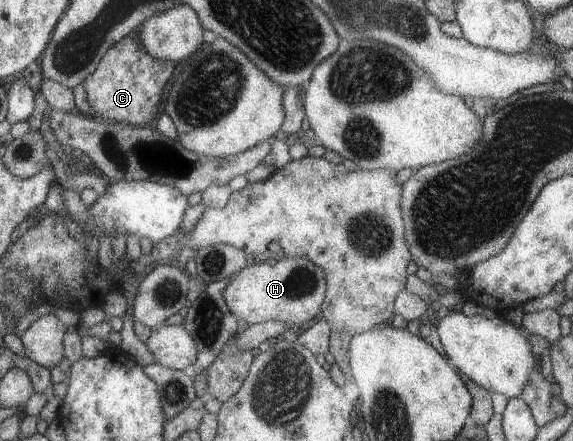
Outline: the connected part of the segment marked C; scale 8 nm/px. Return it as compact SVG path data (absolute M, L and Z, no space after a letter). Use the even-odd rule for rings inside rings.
M139 30L131 31L105 51L99 66L82 83L87 93L88 104L93 110L92 116L111 123L124 123L137 127L153 124L161 100L163 86L173 74L173 62L161 62L145 52Z

